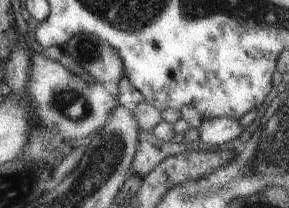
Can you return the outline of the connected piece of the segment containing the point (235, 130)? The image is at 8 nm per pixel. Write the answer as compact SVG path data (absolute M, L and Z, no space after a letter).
M213 117L212 119L203 119L197 128L197 143L205 147L216 147L223 142L233 140L241 134L243 130L238 119L231 117Z

